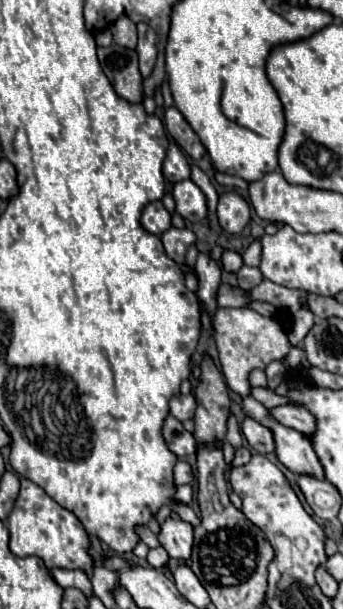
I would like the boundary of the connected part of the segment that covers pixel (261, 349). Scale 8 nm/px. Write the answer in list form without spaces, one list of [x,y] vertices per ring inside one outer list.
[[[249,307],[241,309],[219,309],[213,317],[213,329],[215,329],[215,343],[219,351],[219,361],[225,373],[227,385],[239,393],[249,395],[249,381],[247,375],[251,369],[265,369],[271,361],[283,361],[285,367],[291,367],[291,371],[297,371],[304,361],[304,351],[300,345],[293,345],[279,321],[273,317],[263,317],[257,311]]]

